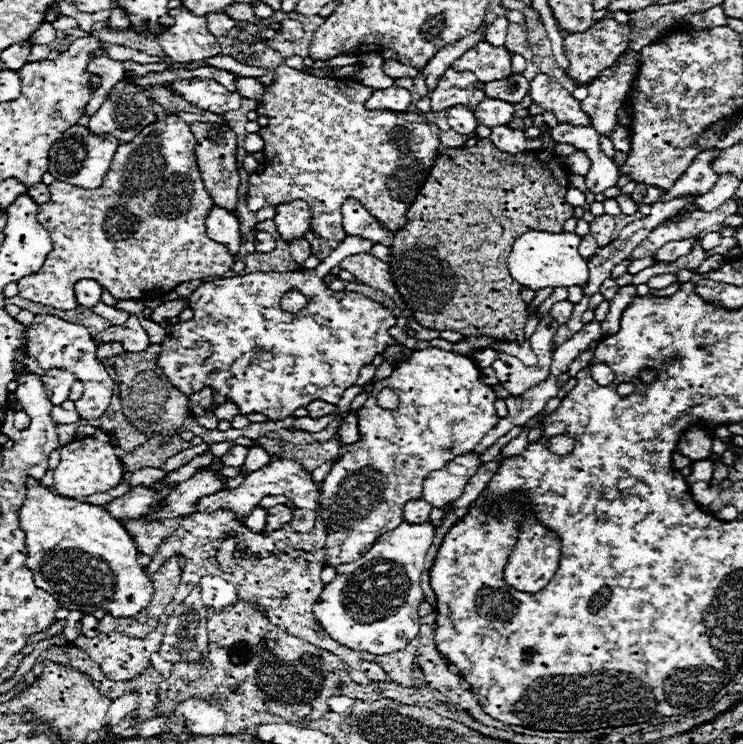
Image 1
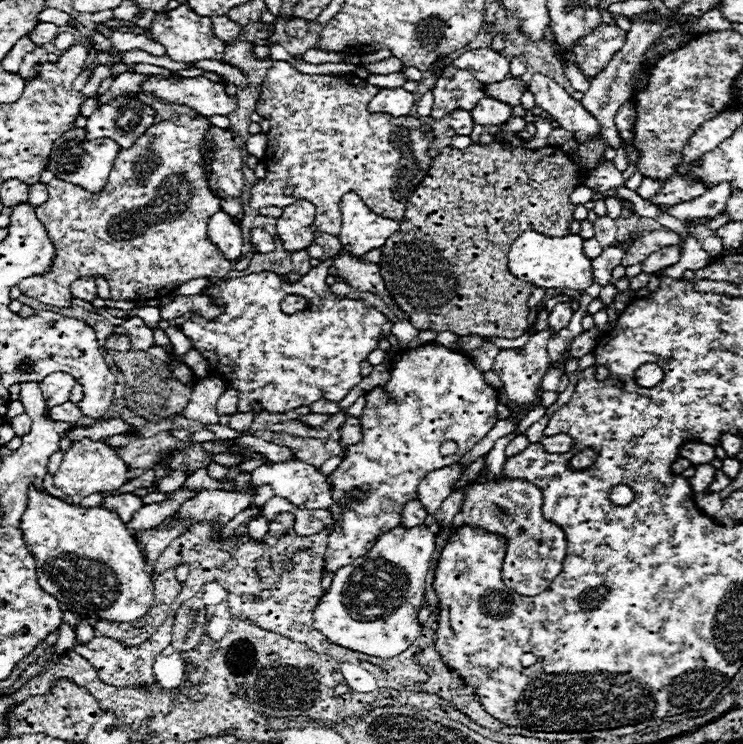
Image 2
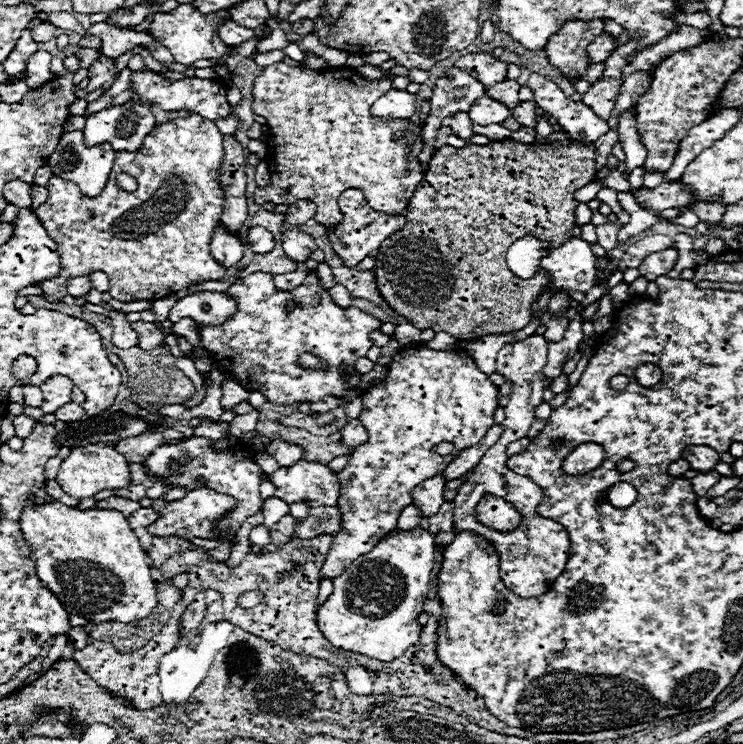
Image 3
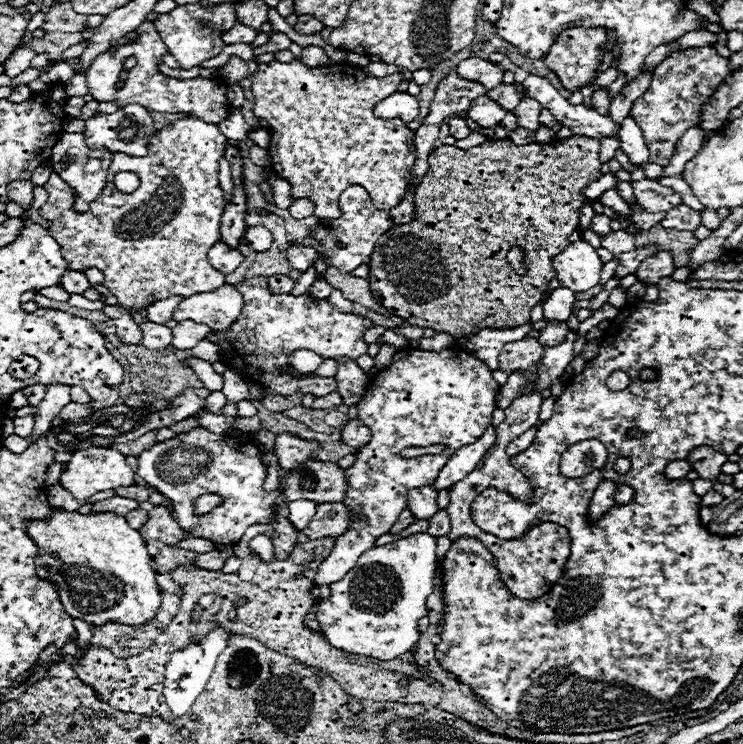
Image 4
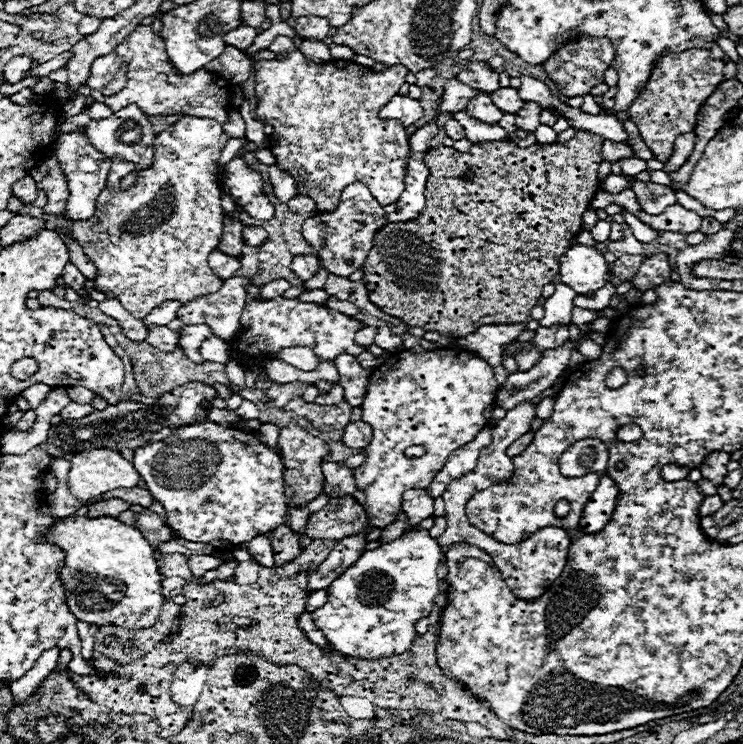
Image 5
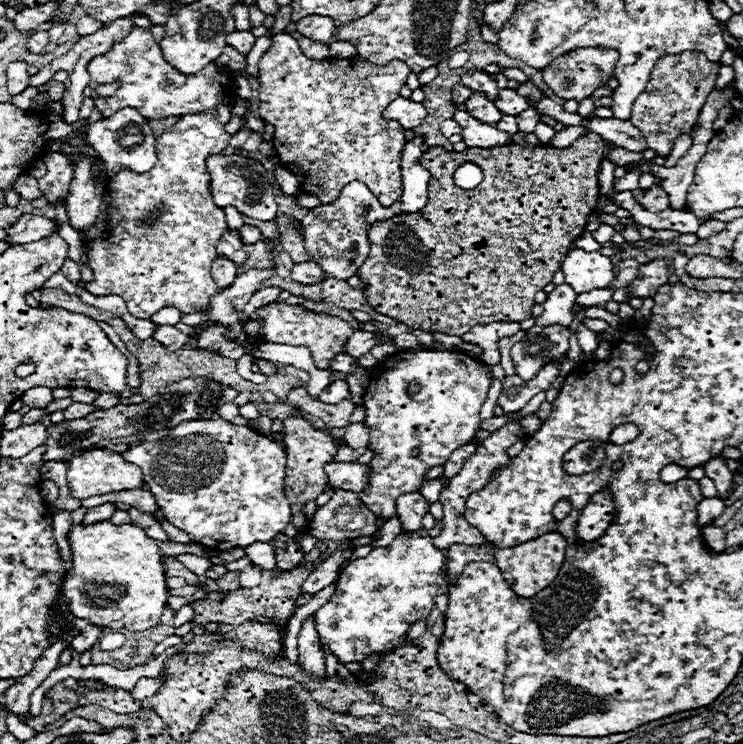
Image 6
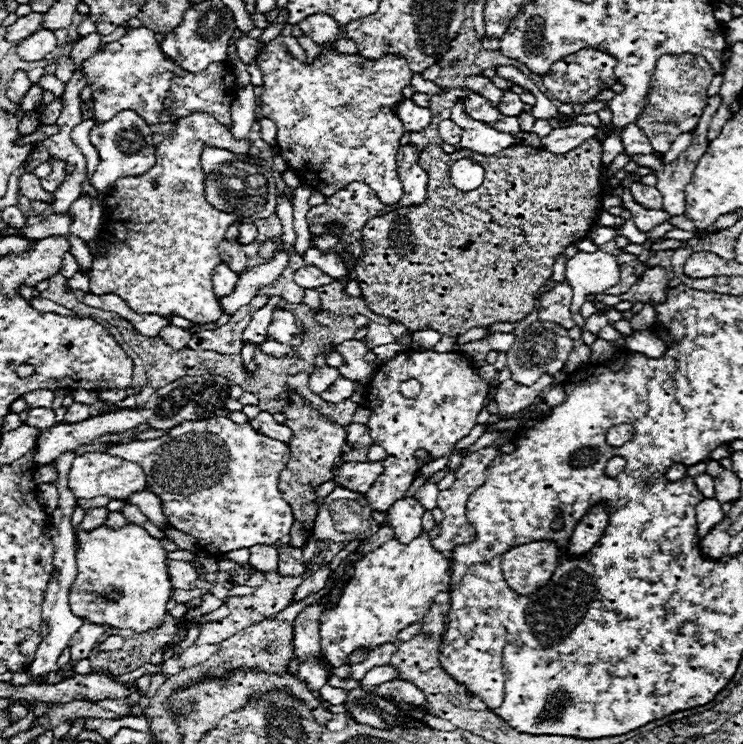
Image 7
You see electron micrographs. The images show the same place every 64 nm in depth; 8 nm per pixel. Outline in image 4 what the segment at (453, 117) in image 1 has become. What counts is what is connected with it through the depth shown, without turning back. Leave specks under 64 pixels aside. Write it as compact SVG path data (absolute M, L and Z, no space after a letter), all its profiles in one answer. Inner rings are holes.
M454 116L448 120L448 128L450 128L450 134L456 138L456 140L462 140L466 136L470 136L470 128L466 124L466 120L462 116Z

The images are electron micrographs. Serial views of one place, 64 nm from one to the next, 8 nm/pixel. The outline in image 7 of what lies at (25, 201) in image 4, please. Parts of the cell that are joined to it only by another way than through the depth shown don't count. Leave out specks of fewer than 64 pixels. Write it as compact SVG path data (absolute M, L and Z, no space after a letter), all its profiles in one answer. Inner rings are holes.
M26 172L20 176L18 180L18 188L20 192L28 198L28 200L42 200L42 202L54 202L52 194L48 194L42 186L40 186L40 178L36 178L32 172Z

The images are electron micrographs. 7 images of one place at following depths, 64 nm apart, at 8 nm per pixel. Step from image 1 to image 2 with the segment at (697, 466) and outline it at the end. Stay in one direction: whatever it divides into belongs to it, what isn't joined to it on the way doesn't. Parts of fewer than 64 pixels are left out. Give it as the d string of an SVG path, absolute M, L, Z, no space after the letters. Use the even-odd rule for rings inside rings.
M702 464L702 466L696 466L696 474L692 478L688 478L692 490L696 492L704 492L714 480L714 466L712 464Z

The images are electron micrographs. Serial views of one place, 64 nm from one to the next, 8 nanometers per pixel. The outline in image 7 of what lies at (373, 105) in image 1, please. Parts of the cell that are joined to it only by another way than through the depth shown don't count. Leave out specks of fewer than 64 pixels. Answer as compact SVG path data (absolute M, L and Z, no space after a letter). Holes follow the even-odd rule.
M406 98L396 104L394 114L400 114L400 120L402 120L406 132L422 130L432 120L432 112L428 108L422 108L422 106L418 106L418 104L414 104L412 100L406 100Z

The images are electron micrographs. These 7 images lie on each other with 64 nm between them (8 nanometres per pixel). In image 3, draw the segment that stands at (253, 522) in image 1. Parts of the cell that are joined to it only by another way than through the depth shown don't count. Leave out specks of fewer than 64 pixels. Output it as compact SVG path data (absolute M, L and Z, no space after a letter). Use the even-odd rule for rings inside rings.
M258 524L258 526L254 526L254 528L250 530L250 542L252 542L254 546L260 546L260 548L264 548L264 546L270 542L268 528L266 528L264 524Z

